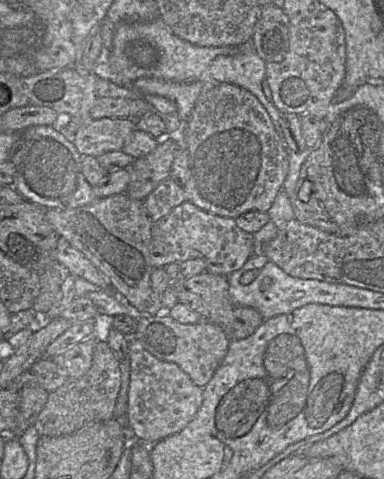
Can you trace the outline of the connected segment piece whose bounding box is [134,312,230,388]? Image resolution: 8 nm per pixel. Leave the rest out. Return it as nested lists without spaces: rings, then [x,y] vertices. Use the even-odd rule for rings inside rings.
[[[165,312],[156,316],[141,315],[134,337],[157,359],[177,364],[201,388],[213,377],[230,344],[224,331],[212,322],[202,320],[196,324],[183,324]]]

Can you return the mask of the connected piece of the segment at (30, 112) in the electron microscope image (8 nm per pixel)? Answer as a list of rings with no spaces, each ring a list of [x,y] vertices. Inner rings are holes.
[[[25,106],[4,113],[2,131],[18,133],[33,126],[50,126],[57,121],[59,114],[49,107]]]

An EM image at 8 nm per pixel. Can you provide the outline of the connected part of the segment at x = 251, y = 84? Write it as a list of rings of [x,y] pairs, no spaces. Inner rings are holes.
[[[251,42],[243,44],[241,46],[227,46],[227,47],[239,47],[237,53],[233,55],[220,55],[216,57],[209,66],[209,77],[212,81],[231,83],[239,86],[257,97],[263,107],[268,112],[276,131],[278,132],[281,140],[284,142],[283,132],[279,124],[280,110],[277,109],[273,103],[271,103],[262,89],[262,82],[266,75],[266,62],[258,56],[255,49],[252,47]]]

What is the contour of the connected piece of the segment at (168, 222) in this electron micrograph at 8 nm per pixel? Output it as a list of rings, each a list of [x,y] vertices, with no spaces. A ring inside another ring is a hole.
[[[186,200],[167,215],[152,224],[150,261],[153,268],[189,259],[204,260],[207,272],[229,275],[240,269],[253,255],[253,234],[240,229],[235,218],[223,217],[204,211]]]

